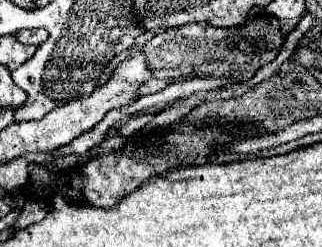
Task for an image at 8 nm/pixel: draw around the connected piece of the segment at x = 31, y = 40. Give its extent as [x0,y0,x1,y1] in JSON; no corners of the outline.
[16,30,48,46]

